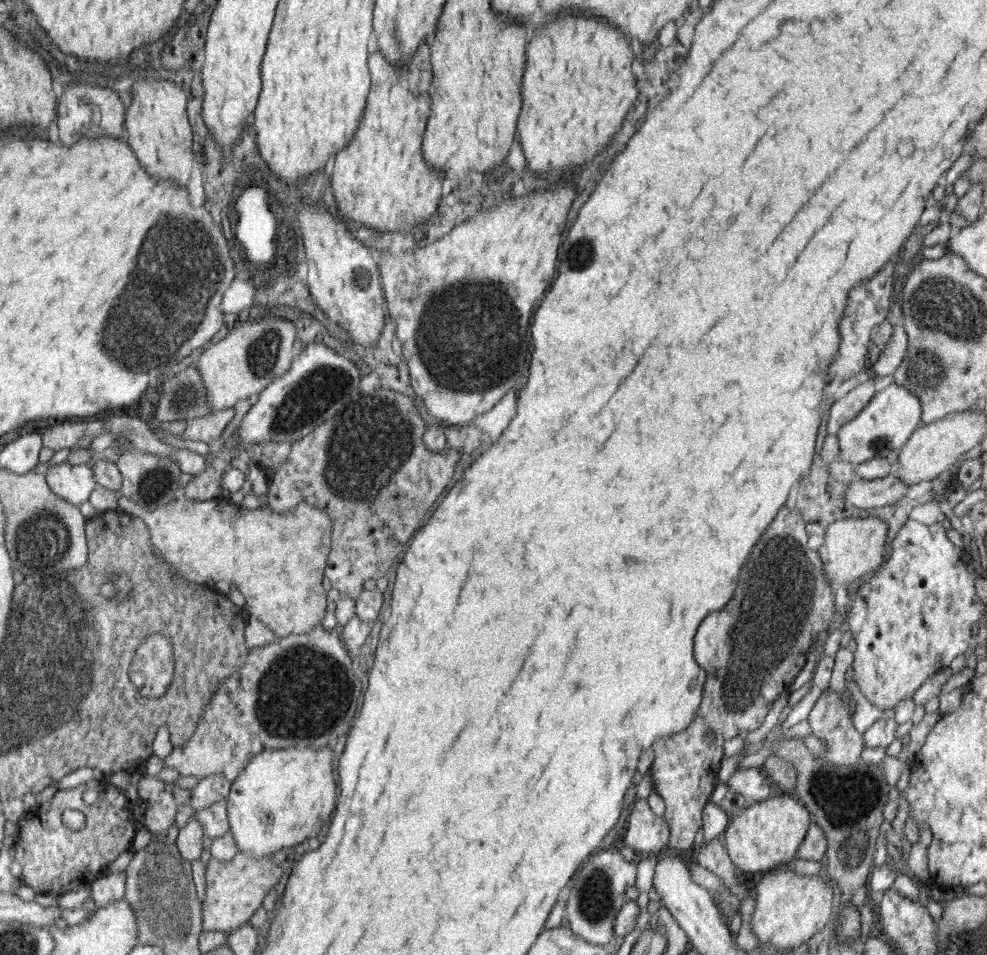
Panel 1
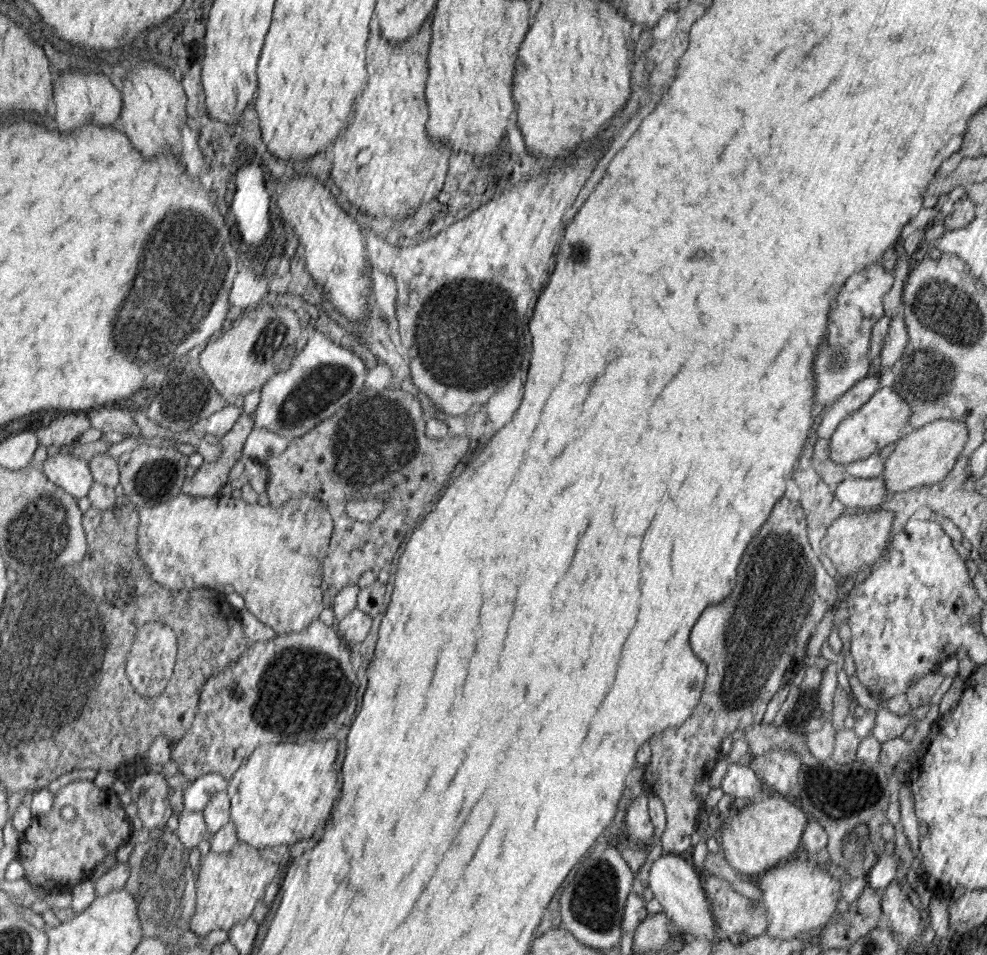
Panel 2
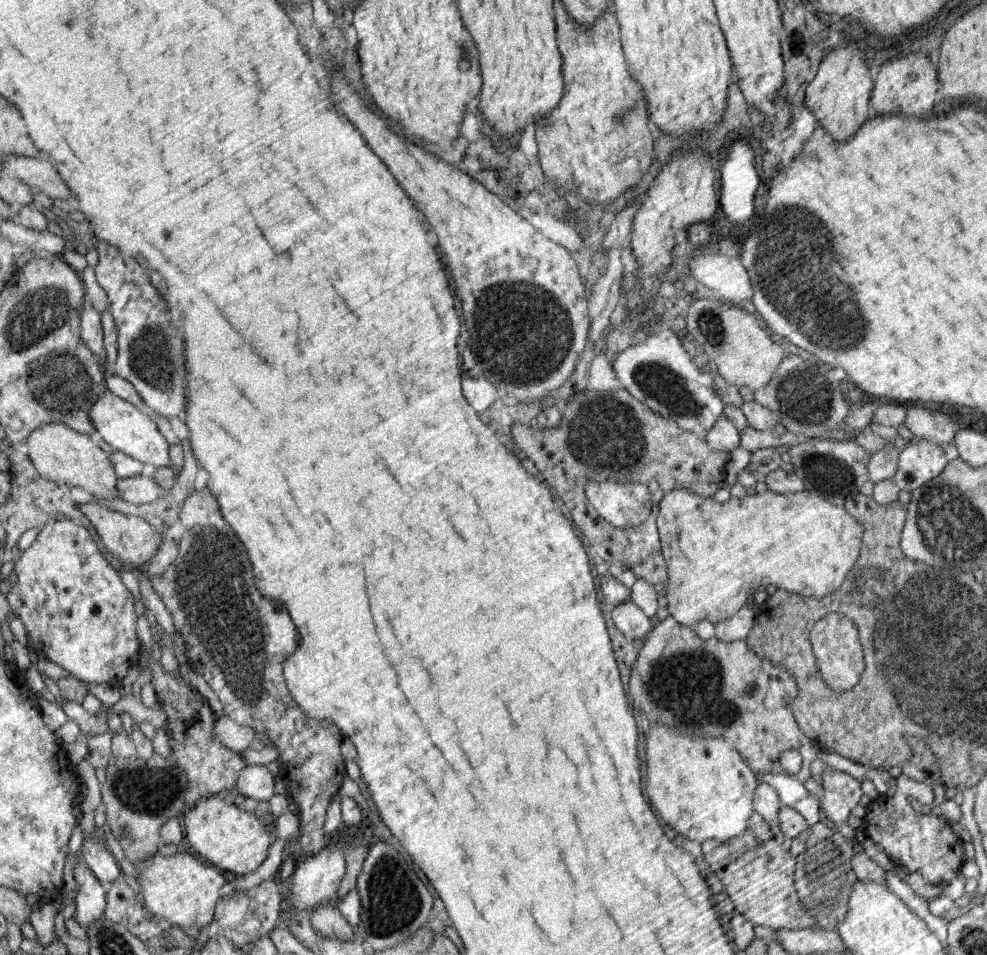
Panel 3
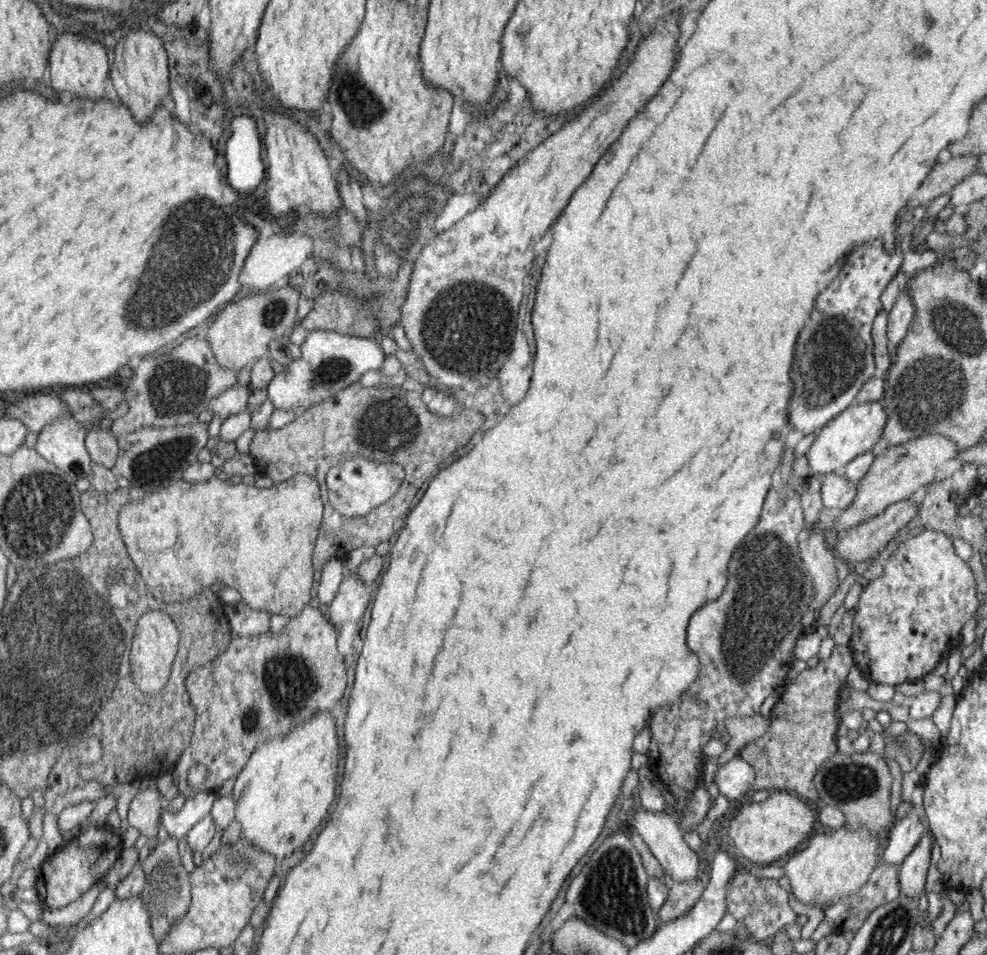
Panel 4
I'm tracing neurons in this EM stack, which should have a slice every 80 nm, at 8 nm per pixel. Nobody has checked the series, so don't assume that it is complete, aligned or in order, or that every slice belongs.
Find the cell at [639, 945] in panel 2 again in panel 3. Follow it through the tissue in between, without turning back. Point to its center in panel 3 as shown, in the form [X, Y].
[326, 921]

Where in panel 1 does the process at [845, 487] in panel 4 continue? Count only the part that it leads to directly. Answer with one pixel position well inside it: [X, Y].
[878, 494]

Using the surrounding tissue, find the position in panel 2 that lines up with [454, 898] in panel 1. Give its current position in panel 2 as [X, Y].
[454, 898]

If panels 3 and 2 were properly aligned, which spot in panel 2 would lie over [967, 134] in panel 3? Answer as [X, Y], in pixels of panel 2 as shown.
[19, 134]

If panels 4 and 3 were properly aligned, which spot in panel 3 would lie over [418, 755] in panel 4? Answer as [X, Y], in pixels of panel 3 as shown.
[561, 754]

